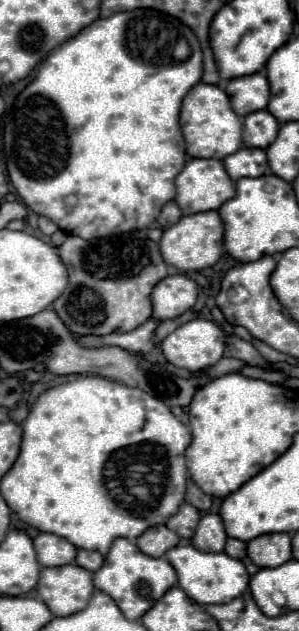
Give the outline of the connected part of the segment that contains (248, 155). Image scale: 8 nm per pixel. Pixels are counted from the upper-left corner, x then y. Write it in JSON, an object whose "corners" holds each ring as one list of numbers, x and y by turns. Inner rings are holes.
{"corners":[[241,148,235,154,227,156,223,160,227,174,237,180,237,178,245,178,245,176,263,176,269,172,267,166,267,156,265,150,261,148]]}

